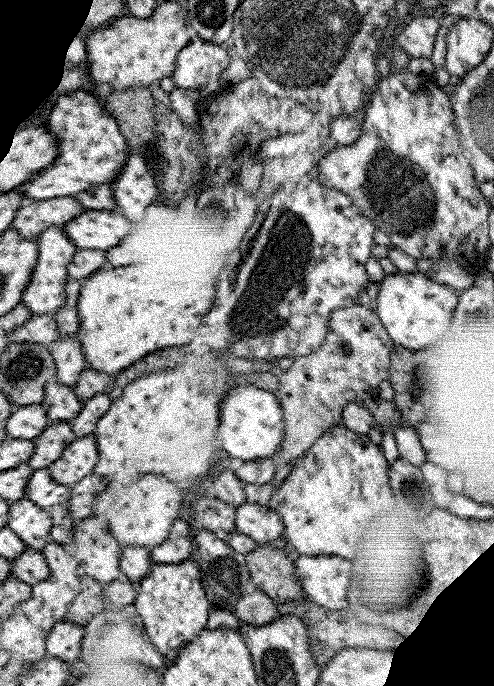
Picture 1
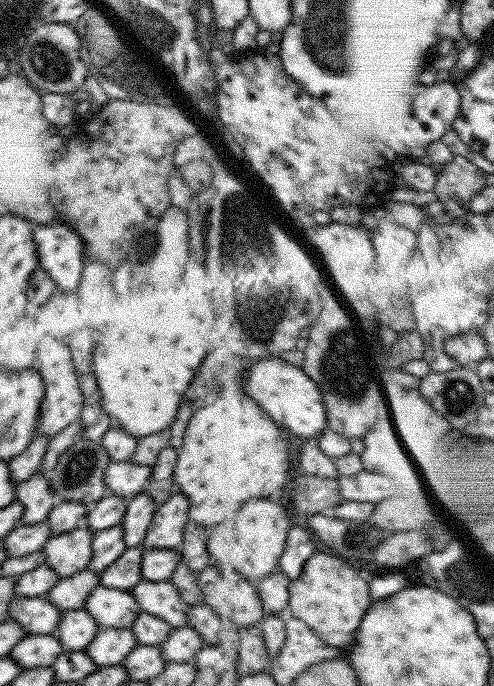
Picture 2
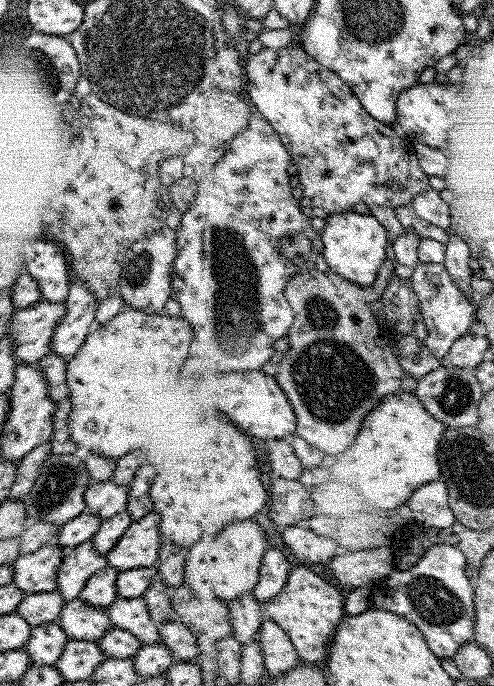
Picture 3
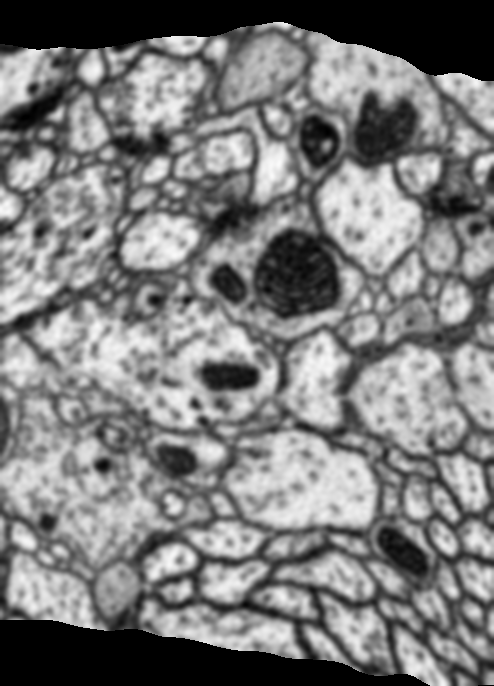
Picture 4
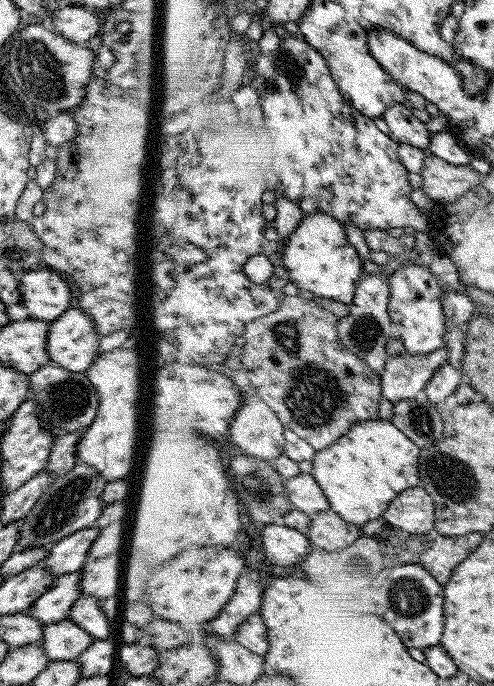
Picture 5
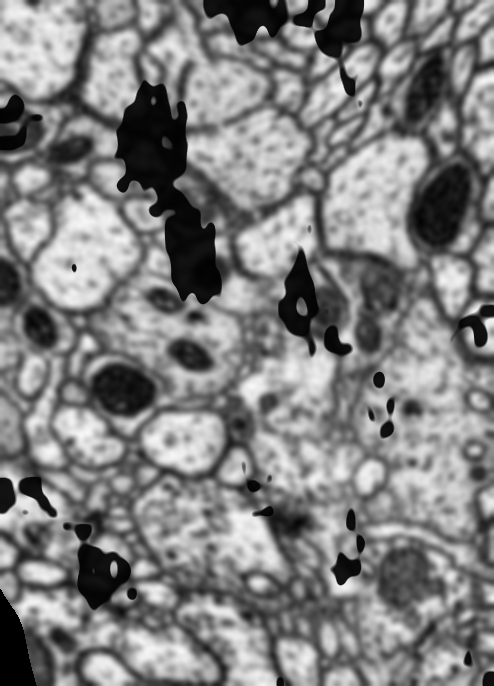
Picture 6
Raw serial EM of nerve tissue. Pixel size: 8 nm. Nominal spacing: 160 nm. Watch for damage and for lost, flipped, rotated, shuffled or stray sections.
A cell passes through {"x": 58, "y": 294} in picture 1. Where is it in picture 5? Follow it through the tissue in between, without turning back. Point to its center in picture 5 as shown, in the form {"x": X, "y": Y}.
{"x": 26, "y": 444}

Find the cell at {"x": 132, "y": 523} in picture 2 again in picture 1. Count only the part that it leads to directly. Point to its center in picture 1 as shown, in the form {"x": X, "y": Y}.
{"x": 50, "y": 444}

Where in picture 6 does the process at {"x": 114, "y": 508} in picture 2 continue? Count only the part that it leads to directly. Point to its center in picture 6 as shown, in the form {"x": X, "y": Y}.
{"x": 395, "y": 65}

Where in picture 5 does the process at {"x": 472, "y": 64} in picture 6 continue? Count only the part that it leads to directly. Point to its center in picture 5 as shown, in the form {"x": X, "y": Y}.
{"x": 15, "y": 507}

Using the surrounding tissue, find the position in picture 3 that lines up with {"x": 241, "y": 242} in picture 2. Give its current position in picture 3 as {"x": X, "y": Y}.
{"x": 232, "y": 251}

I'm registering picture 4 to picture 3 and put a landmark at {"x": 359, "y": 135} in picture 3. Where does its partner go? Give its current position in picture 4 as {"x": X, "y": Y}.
{"x": 36, "y": 230}

